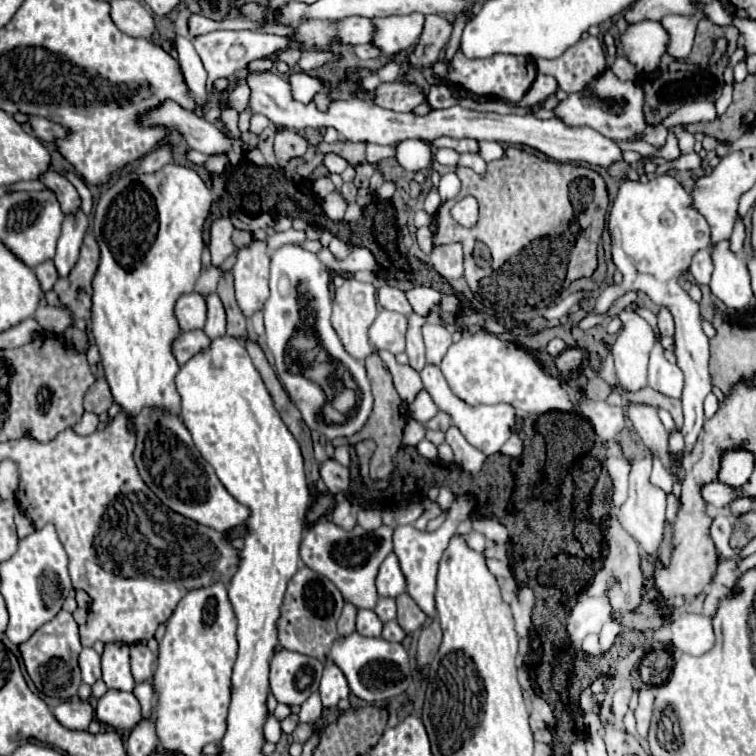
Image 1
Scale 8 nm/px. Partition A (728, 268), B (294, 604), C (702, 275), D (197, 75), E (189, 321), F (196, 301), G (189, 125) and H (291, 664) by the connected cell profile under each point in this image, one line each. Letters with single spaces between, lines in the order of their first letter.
A
B
C
D
E F
G
H

